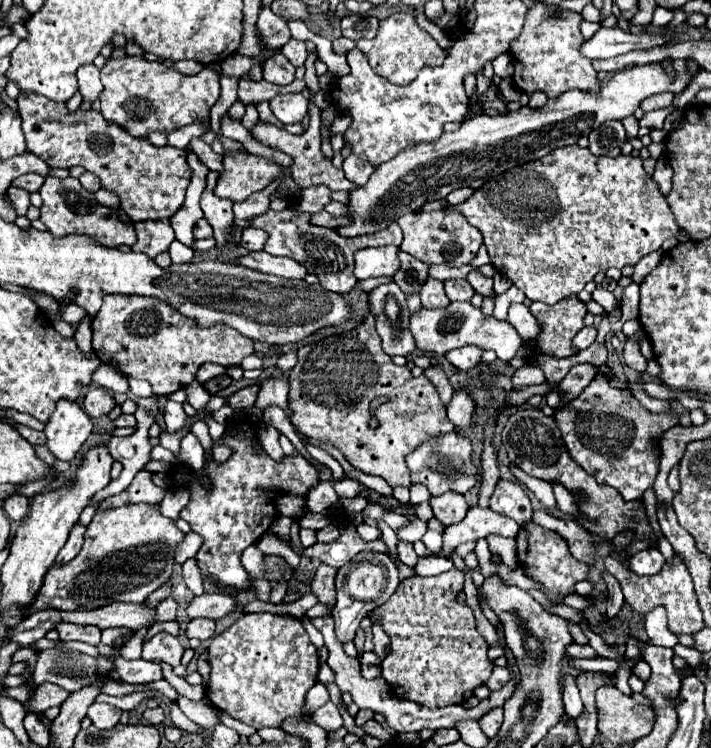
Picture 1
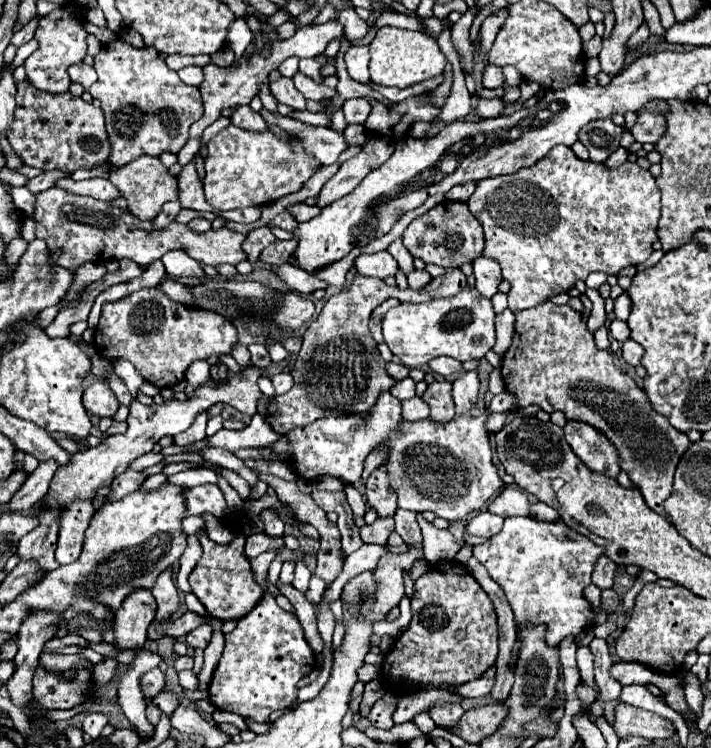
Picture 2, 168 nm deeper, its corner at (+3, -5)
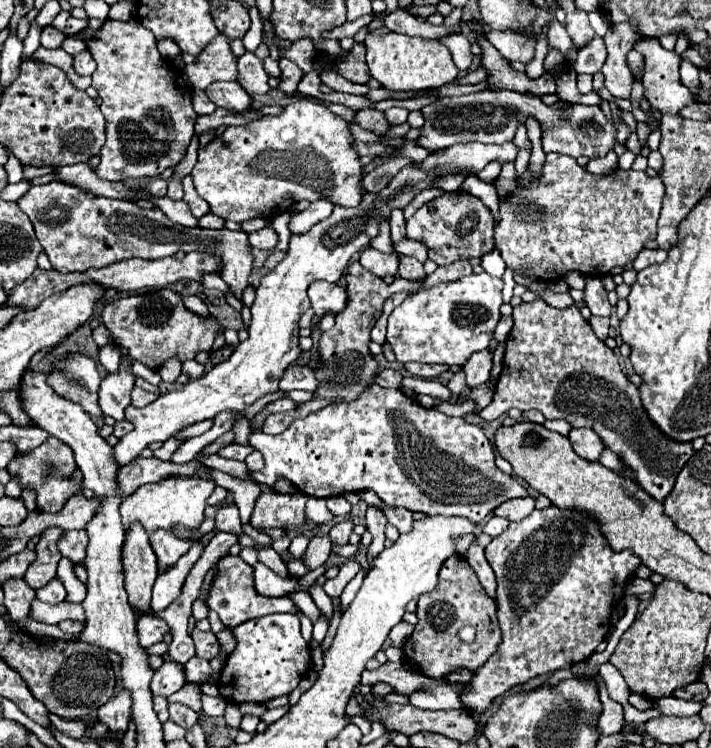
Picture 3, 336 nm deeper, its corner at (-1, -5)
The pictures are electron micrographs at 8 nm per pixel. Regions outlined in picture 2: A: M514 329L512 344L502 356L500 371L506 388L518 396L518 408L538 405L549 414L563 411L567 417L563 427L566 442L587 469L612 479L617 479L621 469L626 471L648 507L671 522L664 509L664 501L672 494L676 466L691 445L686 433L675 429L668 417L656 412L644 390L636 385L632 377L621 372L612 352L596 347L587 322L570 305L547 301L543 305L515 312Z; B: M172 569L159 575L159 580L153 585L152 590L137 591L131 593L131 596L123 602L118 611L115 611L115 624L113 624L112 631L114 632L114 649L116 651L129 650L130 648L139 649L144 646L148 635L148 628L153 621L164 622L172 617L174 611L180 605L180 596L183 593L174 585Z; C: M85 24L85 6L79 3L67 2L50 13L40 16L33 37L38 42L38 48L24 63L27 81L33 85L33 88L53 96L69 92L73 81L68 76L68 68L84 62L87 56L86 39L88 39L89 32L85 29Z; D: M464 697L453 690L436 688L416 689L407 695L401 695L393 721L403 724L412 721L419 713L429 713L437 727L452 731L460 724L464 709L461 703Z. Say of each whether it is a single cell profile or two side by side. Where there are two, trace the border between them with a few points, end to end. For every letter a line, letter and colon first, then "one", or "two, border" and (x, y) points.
A: two, border (567, 420), (569, 418), (584, 420), (594, 425), (615, 446), (619, 453), (621, 468)
B: two, border (151, 590), (156, 604), (155, 620)
C: one
D: two, border (459, 704), (435, 703), (429, 709), (429, 712)

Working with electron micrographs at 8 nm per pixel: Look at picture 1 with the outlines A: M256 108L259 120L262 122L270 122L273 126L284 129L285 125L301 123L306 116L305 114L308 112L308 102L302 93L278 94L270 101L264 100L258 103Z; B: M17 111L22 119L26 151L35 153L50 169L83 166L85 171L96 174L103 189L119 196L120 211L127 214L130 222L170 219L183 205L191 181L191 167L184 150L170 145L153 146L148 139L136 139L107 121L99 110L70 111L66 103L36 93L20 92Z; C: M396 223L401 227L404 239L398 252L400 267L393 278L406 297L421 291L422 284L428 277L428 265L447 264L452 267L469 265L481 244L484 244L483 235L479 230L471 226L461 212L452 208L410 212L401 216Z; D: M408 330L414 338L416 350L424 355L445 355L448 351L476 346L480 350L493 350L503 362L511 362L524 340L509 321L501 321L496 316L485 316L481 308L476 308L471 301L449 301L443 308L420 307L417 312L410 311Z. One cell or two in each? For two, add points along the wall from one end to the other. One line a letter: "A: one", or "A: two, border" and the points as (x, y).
A: two, border (270, 101), (269, 107), (272, 113), (284, 125)
B: one
C: two, border (400, 250), (402, 249), (428, 264)
D: one

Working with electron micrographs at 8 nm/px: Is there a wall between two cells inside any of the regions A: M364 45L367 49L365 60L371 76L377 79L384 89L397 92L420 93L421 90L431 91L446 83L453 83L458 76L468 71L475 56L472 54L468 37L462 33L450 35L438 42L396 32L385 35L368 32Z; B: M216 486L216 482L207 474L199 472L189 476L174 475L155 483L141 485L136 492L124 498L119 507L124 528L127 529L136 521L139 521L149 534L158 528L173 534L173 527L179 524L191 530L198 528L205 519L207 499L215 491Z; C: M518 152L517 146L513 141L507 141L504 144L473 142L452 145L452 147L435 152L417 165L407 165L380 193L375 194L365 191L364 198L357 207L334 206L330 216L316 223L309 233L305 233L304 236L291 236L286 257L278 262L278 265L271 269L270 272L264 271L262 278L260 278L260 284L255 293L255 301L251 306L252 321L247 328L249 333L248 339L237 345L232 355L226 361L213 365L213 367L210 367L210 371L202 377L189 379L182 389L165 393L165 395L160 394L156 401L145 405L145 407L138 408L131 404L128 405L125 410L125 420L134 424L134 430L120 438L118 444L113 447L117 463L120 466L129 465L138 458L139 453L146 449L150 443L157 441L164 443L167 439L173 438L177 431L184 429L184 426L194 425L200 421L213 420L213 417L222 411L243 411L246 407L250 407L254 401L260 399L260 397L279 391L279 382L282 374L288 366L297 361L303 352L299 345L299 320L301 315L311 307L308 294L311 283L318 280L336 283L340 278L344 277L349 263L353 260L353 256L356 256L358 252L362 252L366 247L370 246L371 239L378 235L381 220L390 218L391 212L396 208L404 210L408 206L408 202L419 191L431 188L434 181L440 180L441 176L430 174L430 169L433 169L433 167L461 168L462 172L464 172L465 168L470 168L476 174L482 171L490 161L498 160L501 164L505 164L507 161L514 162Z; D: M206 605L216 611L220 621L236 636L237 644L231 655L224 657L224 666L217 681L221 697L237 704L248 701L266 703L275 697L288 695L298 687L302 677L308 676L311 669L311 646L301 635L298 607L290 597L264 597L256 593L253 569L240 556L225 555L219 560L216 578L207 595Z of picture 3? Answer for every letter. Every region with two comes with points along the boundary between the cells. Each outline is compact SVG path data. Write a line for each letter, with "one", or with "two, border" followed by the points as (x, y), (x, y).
A: two, border (443, 42), (450, 51), (453, 63), (462, 73)
B: one
C: one
D: two, border (295, 615), (287, 612), (270, 613), (245, 620), (231, 629)

